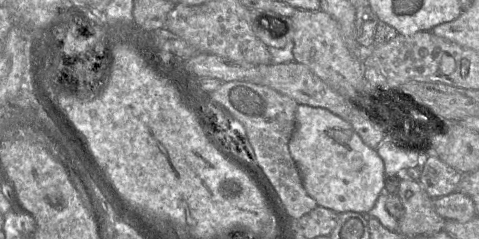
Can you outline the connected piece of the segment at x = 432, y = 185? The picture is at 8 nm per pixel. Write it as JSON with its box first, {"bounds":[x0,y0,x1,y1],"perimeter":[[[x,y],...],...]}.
{"bounds":[418,155,462,198],"perimeter":[[[431,155],[425,160],[418,183],[430,198],[438,198],[457,191],[462,175]]]}

